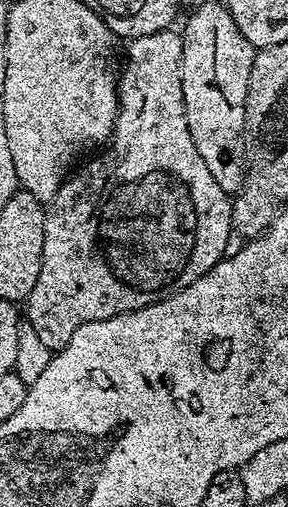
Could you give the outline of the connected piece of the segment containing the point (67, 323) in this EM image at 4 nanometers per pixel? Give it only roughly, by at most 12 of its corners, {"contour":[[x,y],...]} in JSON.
{"contour":[[178,31],[130,41],[104,156],[46,205],[49,349],[228,255]]}

